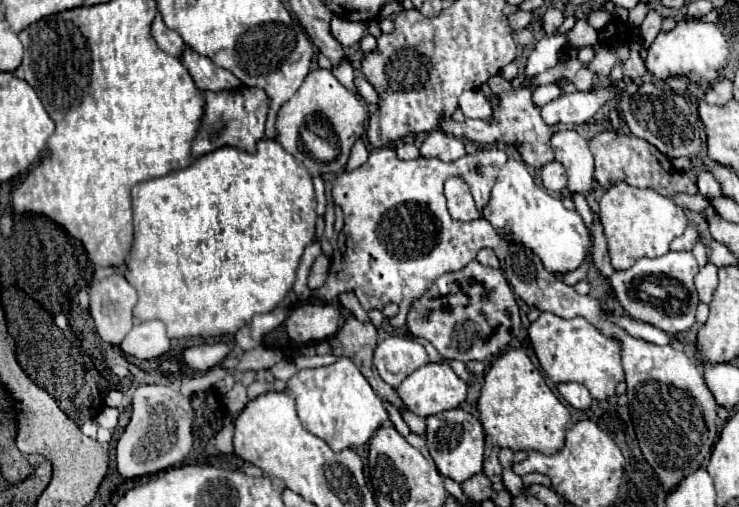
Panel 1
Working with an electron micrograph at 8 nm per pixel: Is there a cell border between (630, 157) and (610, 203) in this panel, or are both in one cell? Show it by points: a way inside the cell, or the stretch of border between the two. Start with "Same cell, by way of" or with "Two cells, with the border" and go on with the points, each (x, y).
Two cells, with the border (605, 190), (612, 187), (615, 183), (625, 182), (633, 187), (653, 189), (653, 191), (657, 191), (661, 195), (670, 197)

